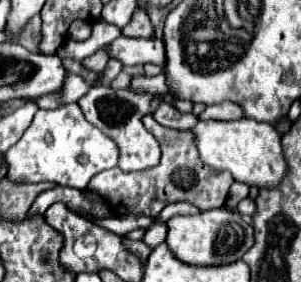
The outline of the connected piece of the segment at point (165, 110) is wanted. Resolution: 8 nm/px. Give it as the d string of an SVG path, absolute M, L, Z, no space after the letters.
M166 102L156 108L154 118L156 118L158 124L162 124L166 128L176 128L176 130L190 130L198 122L194 114L182 114L182 112L178 112L176 108L172 108Z

